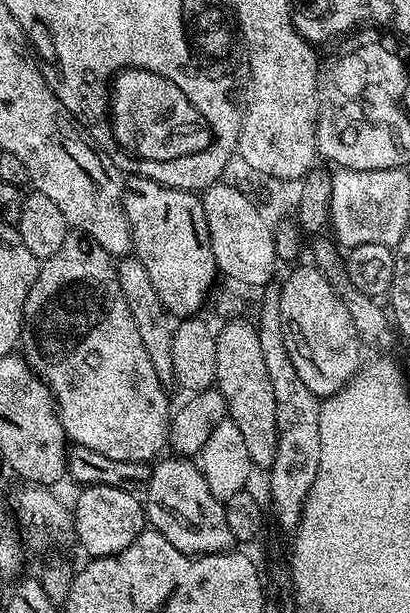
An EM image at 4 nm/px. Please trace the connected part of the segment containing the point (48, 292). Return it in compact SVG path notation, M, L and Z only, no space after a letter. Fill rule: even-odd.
M70 233L63 241L63 249L59 249L59 253L55 253L50 259L41 263L39 273L35 277L35 285L31 285L31 293L27 293L21 339L23 347L25 343L24 358L28 359L30 367L48 383L49 390L53 393L57 415L65 430L65 438L70 444L95 449L95 453L103 453L103 457L112 457L114 461L136 463L156 460L166 450L171 418L171 406L169 407L169 399L165 396L166 388L151 366L151 357L147 357L147 349L143 349L143 337L139 337L139 329L135 329L135 317L131 317L127 297L123 297L123 289L119 289L114 256L109 255L107 249L103 249L103 245L96 243L91 236Z

